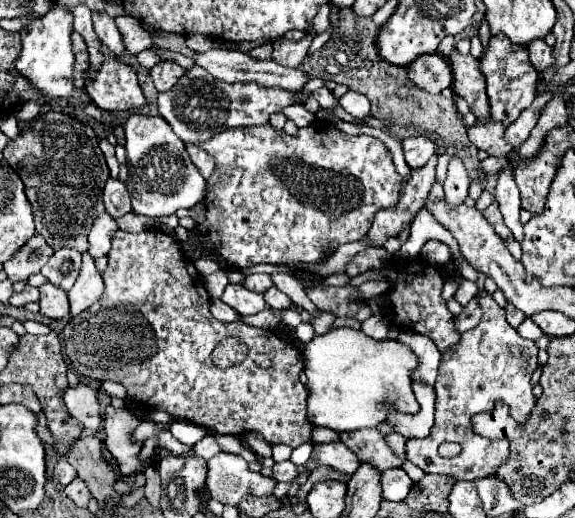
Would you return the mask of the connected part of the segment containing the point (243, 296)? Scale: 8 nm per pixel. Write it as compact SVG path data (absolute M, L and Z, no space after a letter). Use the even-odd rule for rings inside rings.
M228 285L220 299L240 315L256 315L266 307L262 293L248 291L242 285Z

